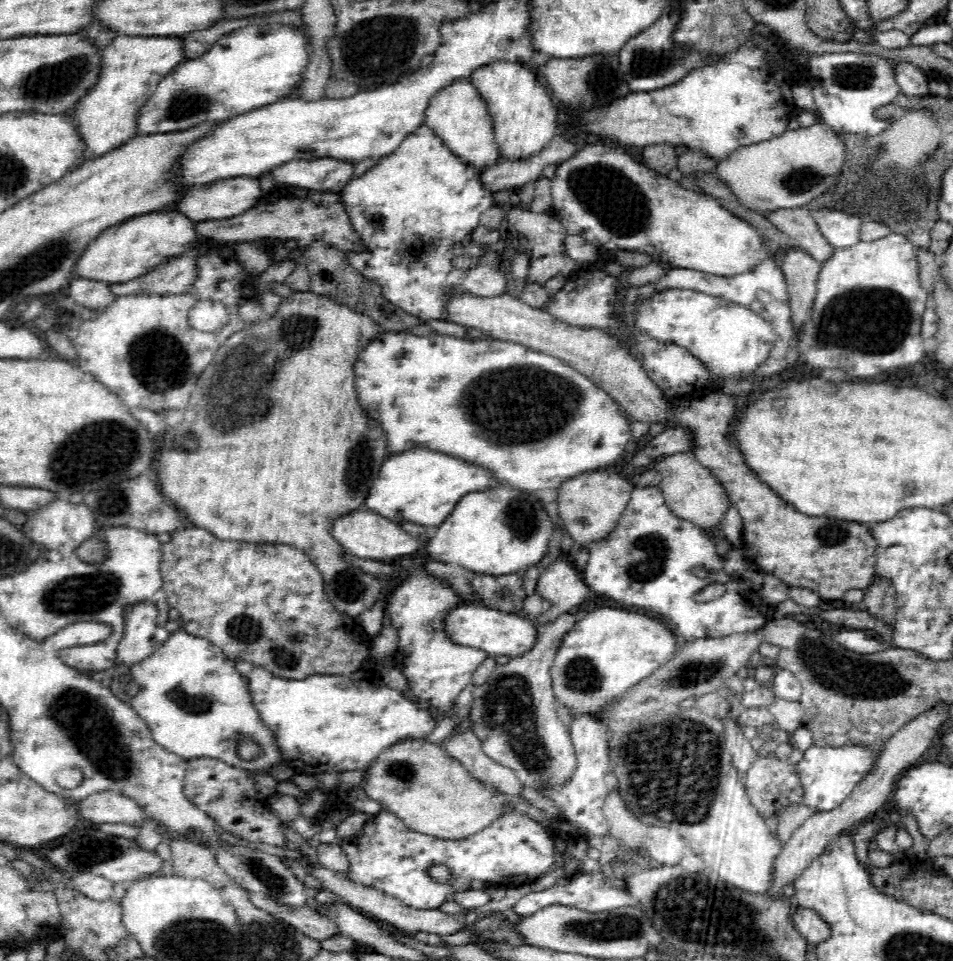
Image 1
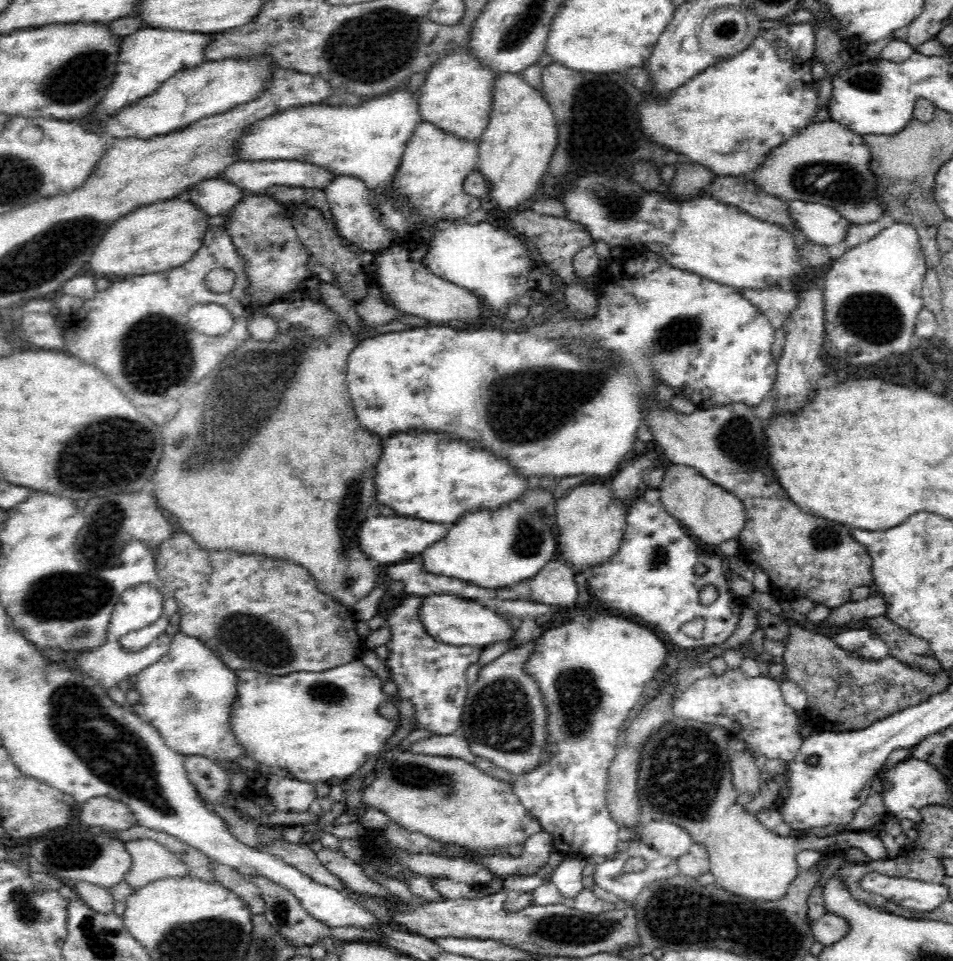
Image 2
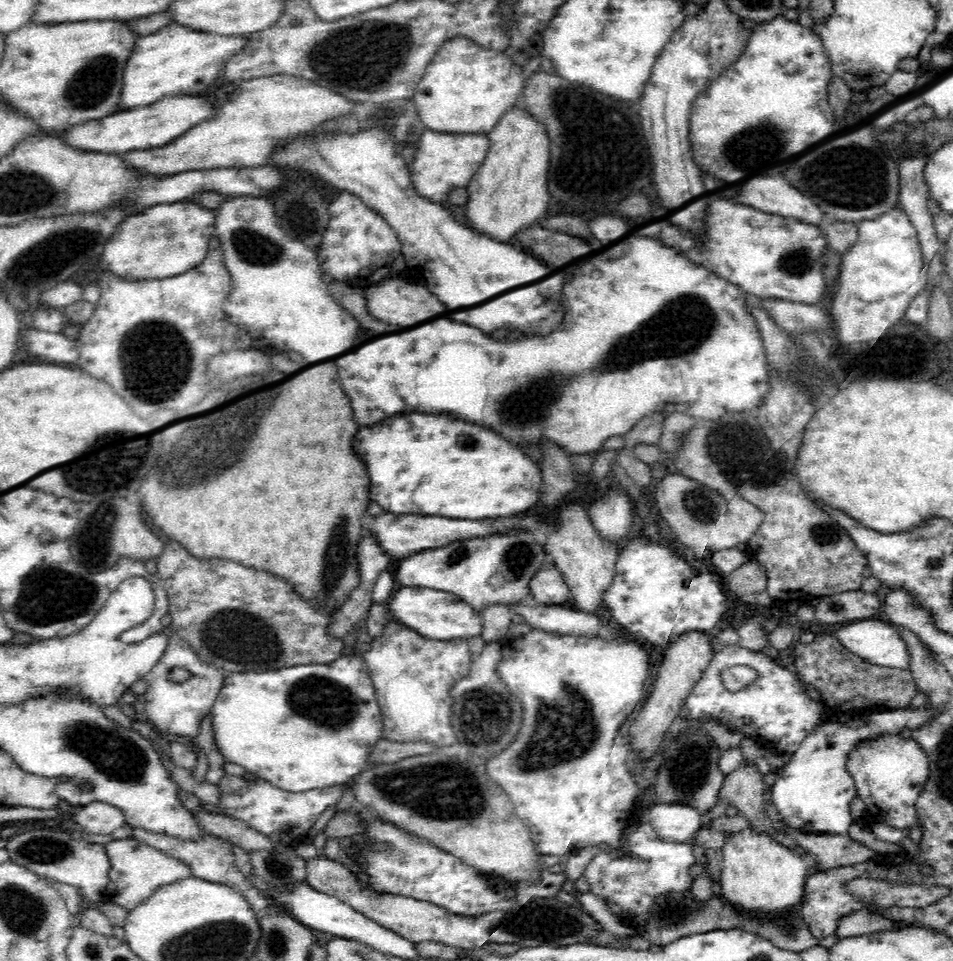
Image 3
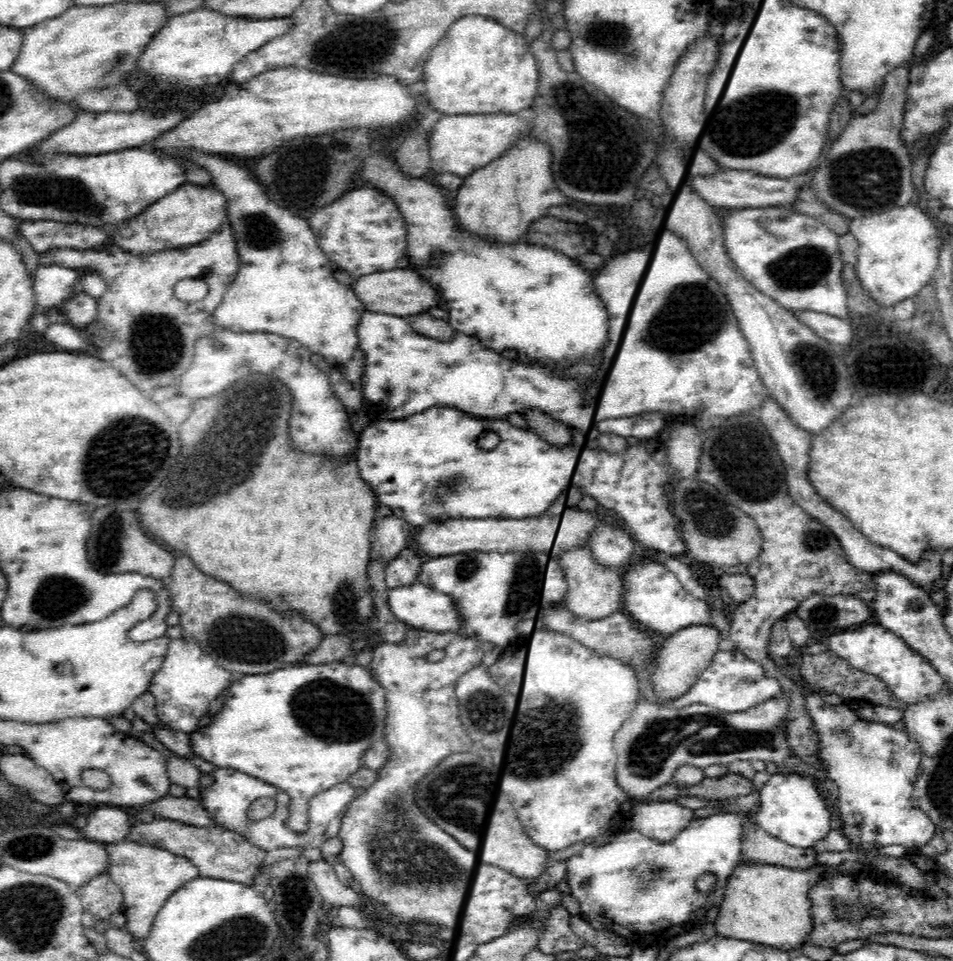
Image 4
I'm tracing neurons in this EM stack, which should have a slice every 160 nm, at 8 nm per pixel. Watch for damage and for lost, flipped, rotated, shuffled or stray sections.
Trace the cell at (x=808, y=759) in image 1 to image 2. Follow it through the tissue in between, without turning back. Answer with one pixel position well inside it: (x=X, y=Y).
(x=827, y=795)

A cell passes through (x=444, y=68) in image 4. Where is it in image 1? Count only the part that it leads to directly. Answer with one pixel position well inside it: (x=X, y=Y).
(x=457, y=114)

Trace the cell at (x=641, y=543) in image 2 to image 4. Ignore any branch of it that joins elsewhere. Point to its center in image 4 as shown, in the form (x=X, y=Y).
(x=658, y=600)

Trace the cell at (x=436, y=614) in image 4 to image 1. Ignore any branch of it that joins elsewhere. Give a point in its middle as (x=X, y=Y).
(x=496, y=633)

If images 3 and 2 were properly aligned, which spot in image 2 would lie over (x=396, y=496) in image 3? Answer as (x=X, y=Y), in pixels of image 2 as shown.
(x=403, y=499)

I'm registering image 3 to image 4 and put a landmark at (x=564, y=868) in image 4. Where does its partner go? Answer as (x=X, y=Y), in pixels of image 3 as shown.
(x=578, y=865)

